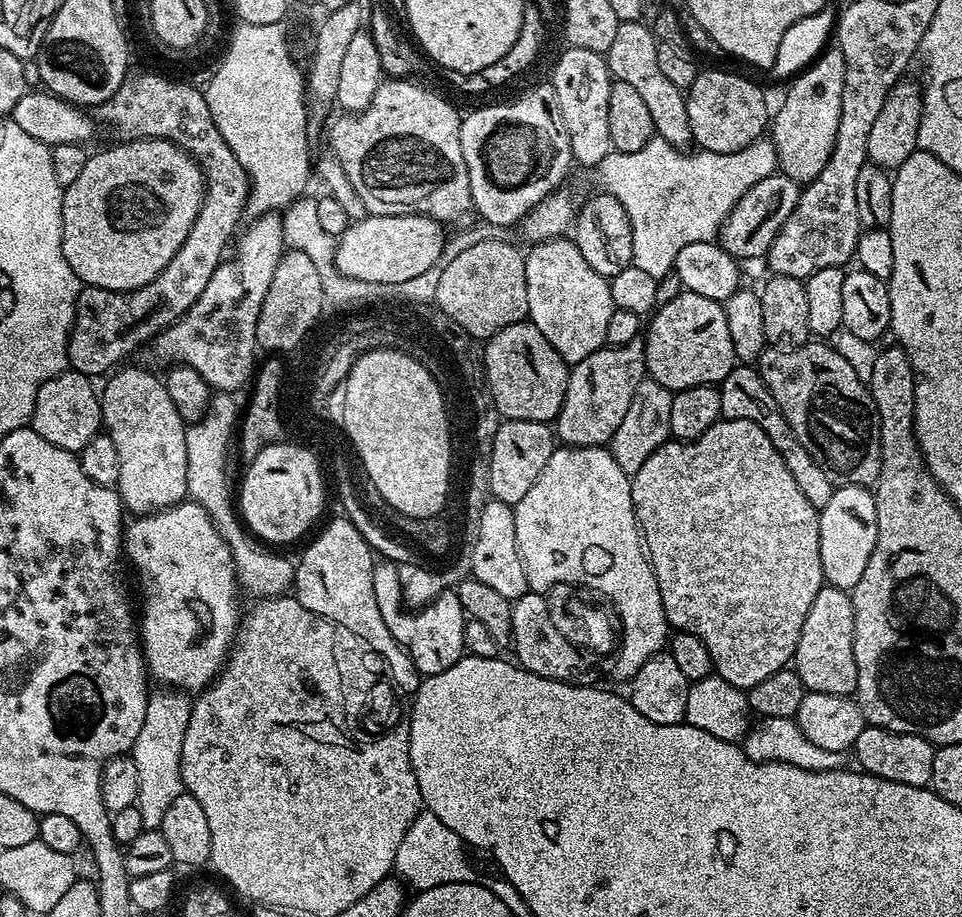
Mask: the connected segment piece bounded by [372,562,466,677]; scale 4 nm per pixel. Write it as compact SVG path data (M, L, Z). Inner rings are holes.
M380 562L372 570L374 599L378 602L382 622L386 622L386 630L390 630L390 634L394 634L396 641L408 651L408 657L414 662L421 677L442 674L442 670L450 670L450 666L454 666L454 662L458 662L466 652L464 647L466 613L462 602L456 591L447 590L419 610L405 610L402 607L396 567L397 565L391 562Z

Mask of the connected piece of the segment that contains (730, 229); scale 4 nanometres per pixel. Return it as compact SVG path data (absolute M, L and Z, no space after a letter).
M773 174L762 178L730 210L730 214L720 224L718 243L734 257L737 262L756 260L767 257L768 250L778 230L790 218L794 206L798 206L798 198L802 191L801 185L783 174Z

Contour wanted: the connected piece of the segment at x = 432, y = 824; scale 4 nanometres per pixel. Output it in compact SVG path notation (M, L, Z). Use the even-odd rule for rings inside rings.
M425 811L422 818L410 826L408 835L402 838L400 853L396 856L399 879L412 890L430 888L435 883L462 884L471 881L472 864L464 860L464 851L466 845L456 832L446 827L434 813Z

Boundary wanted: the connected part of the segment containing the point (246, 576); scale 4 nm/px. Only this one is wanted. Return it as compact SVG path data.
M228 394L213 395L203 418L187 425L186 486L188 496L204 507L206 514L220 532L221 538L227 542L232 555L232 565L236 568L239 587L249 588L256 598L283 596L293 587L296 579L296 564L288 561L284 556L275 556L274 553L267 552L267 550L272 550L261 546L249 535L245 525L238 519L238 512L234 507L234 488L226 478L226 454L234 436L234 429L238 424L238 408L236 412L236 404L232 399L233 397Z

